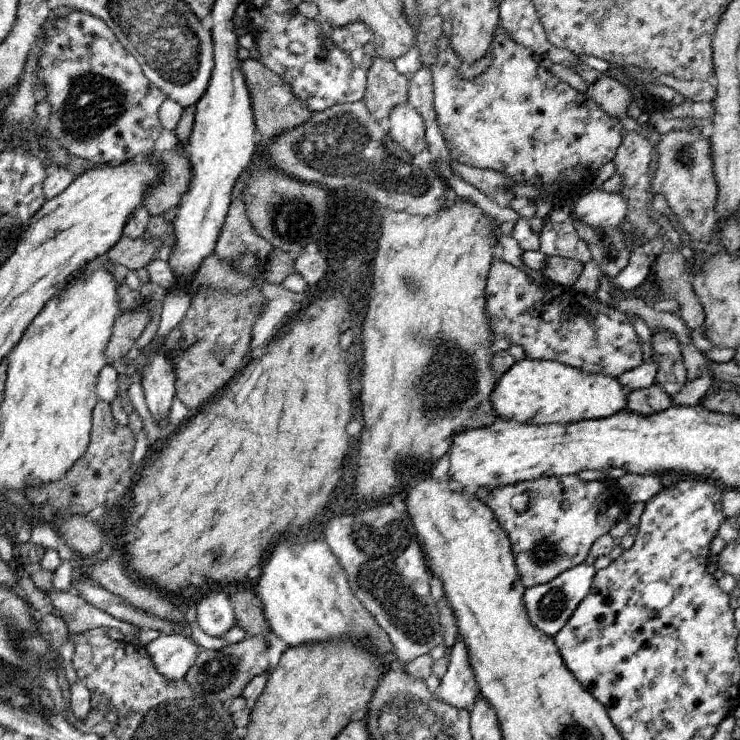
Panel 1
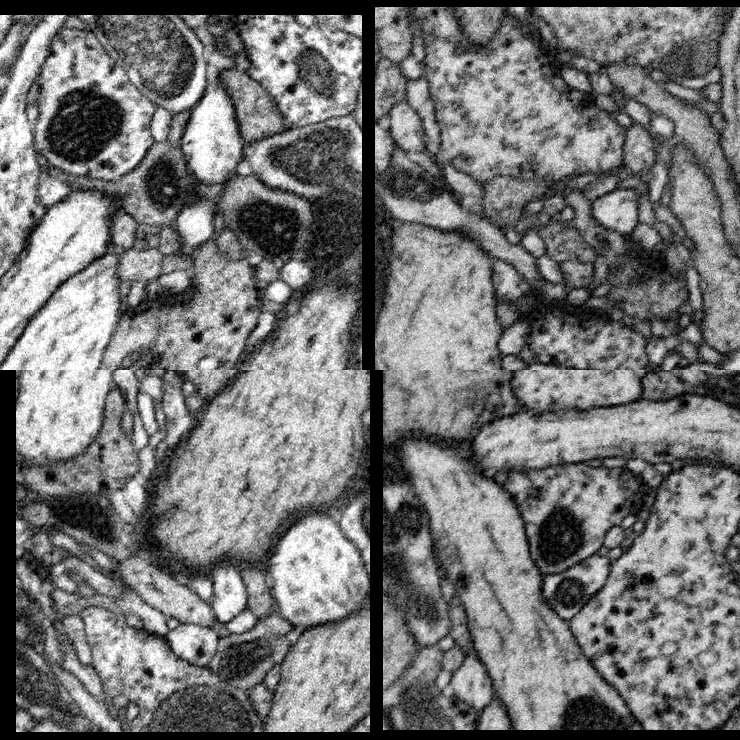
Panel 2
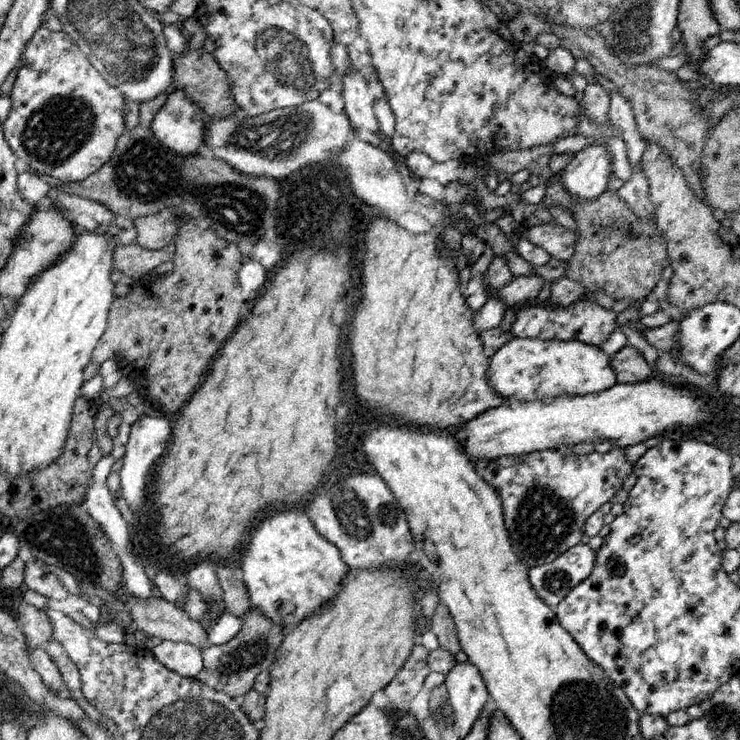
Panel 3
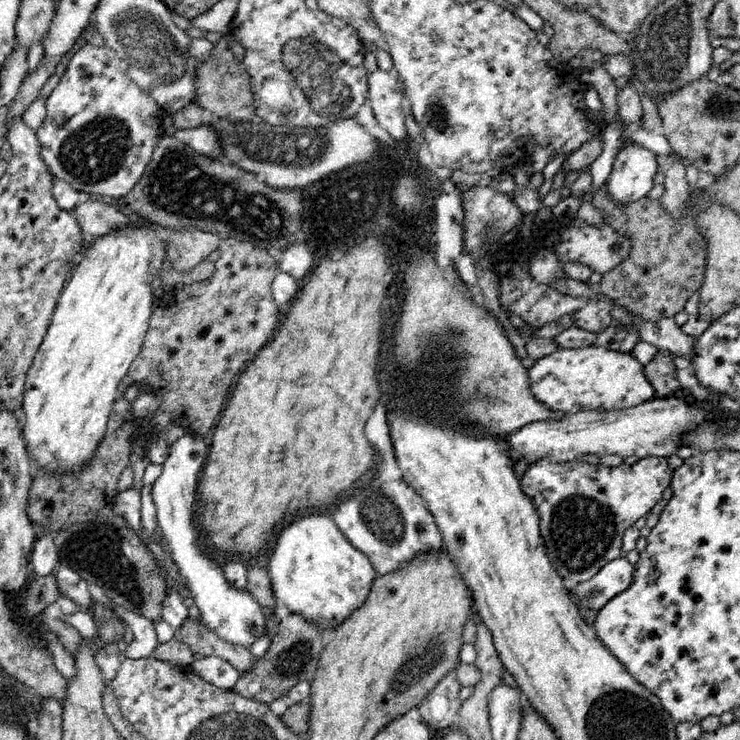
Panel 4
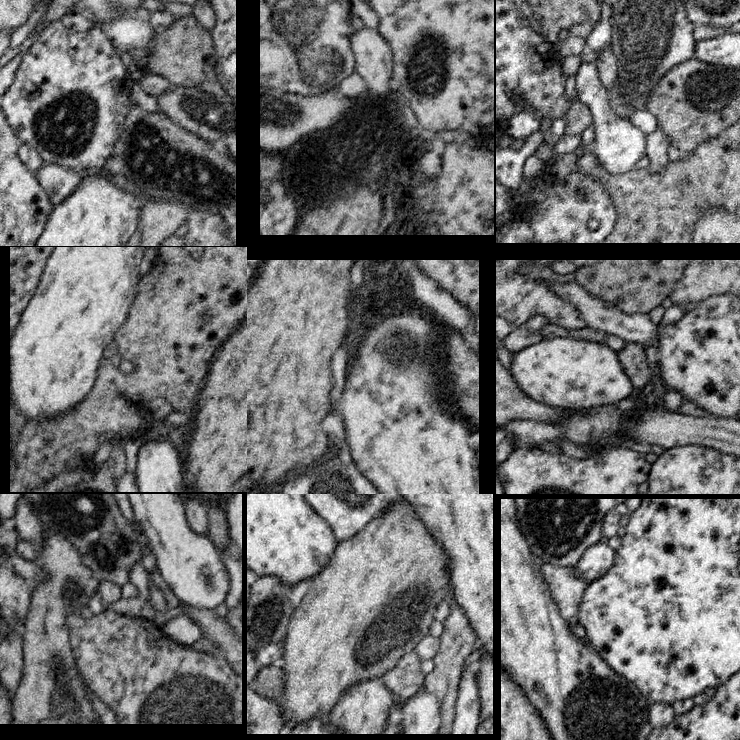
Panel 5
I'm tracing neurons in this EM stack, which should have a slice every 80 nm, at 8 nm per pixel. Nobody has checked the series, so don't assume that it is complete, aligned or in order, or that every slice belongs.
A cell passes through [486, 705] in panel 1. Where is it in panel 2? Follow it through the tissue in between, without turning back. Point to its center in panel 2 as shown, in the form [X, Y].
[495, 724]

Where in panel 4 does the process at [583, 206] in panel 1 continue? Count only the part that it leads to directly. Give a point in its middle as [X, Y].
[634, 173]

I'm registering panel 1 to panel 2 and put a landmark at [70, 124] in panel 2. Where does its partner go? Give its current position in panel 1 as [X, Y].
[79, 110]

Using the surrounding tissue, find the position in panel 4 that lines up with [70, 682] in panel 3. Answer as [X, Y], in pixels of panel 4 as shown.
[107, 697]

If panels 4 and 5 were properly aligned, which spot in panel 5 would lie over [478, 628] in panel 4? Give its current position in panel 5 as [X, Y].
[446, 601]

